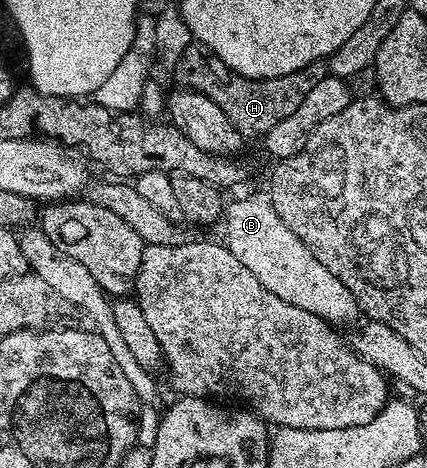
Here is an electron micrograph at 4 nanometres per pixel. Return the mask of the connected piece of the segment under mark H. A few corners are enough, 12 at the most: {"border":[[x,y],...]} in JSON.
{"border":[[196,42],[175,72],[242,138],[266,136],[330,75],[328,63],[252,80]]}

